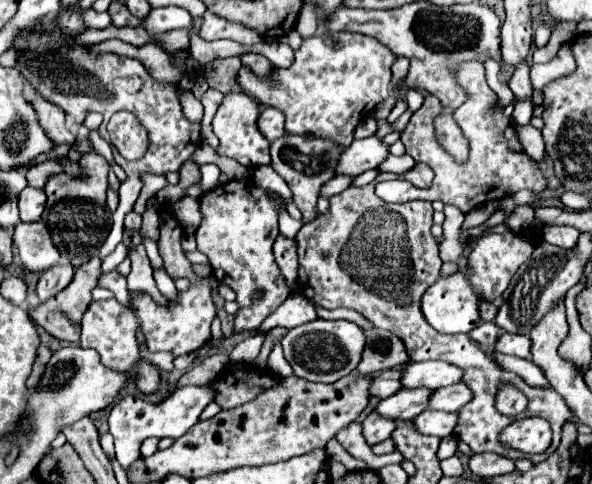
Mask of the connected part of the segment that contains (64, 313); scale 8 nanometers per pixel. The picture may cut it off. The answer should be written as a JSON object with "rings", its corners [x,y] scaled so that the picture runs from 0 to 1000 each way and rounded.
{"rings":[[[159,529],[155,537],[149,537],[149,545],[139,545],[128,558],[122,587],[108,603],[101,603],[101,612],[91,612],[88,620],[78,620],[74,628],[68,628],[61,636],[47,636],[47,649],[57,657],[61,669],[68,669],[91,698],[111,702],[111,707],[132,707],[135,702],[135,661],[155,620],[152,599],[162,591],[166,570],[169,570],[169,533]]]}

